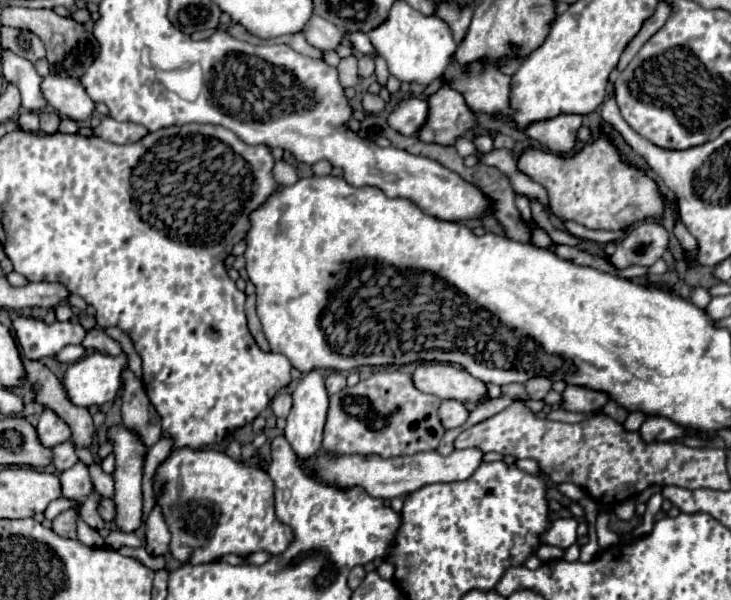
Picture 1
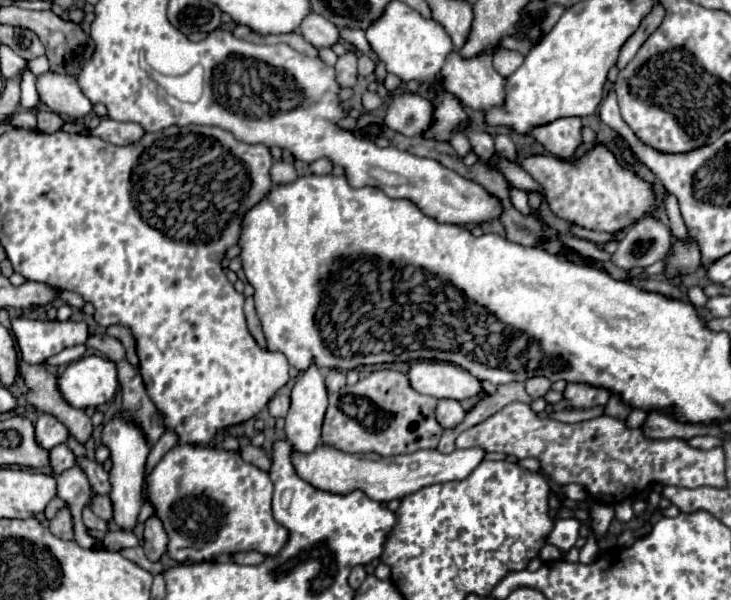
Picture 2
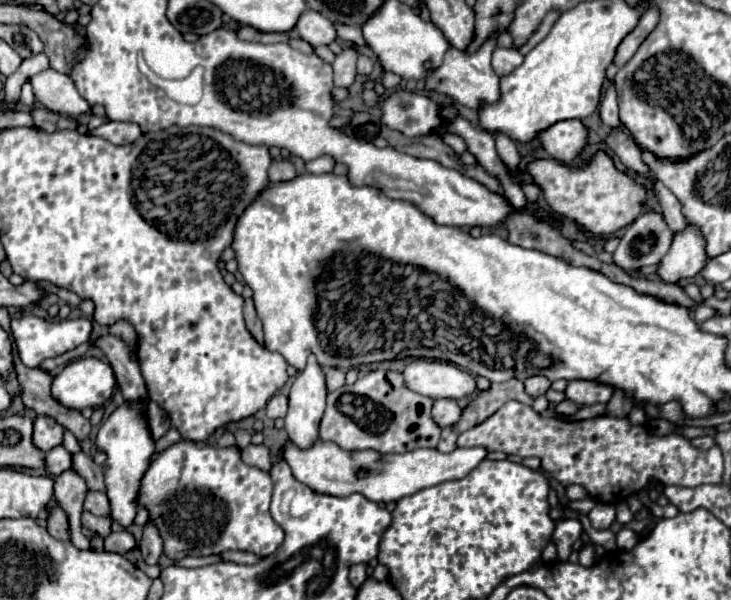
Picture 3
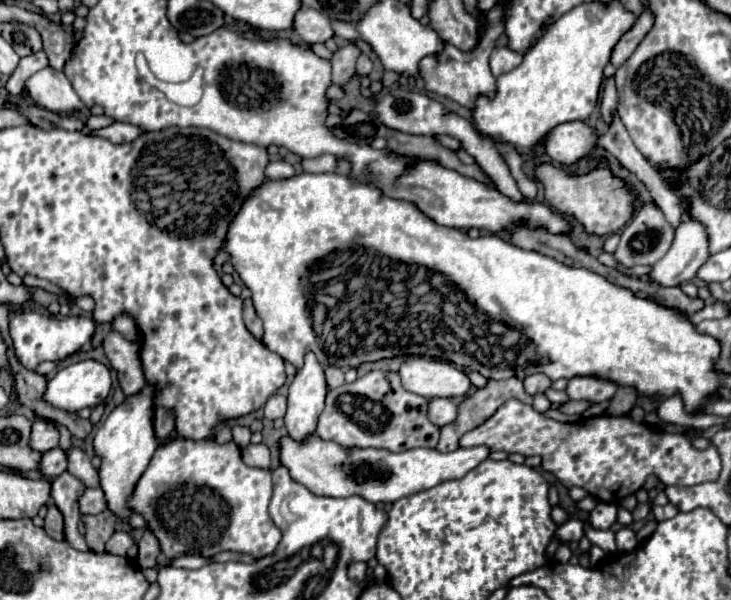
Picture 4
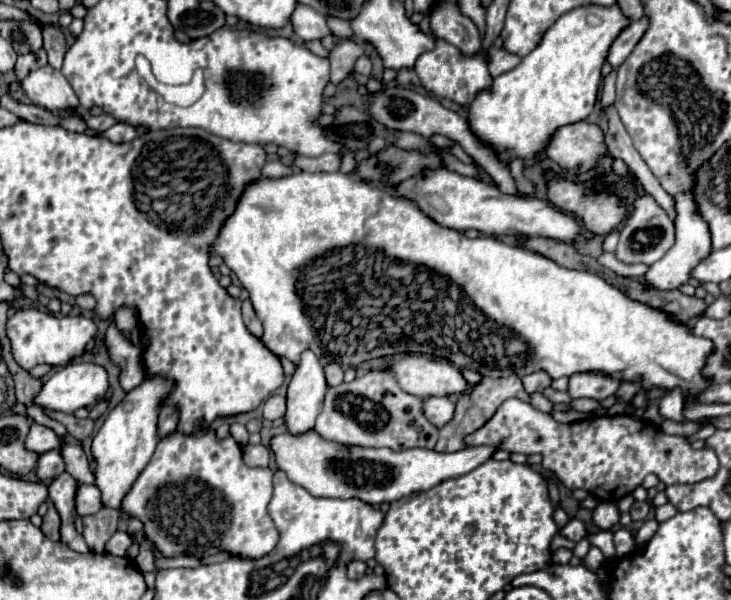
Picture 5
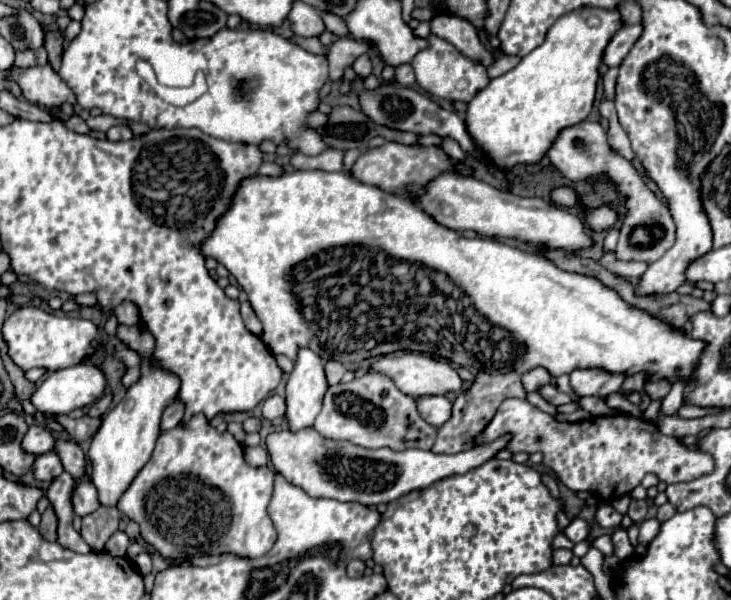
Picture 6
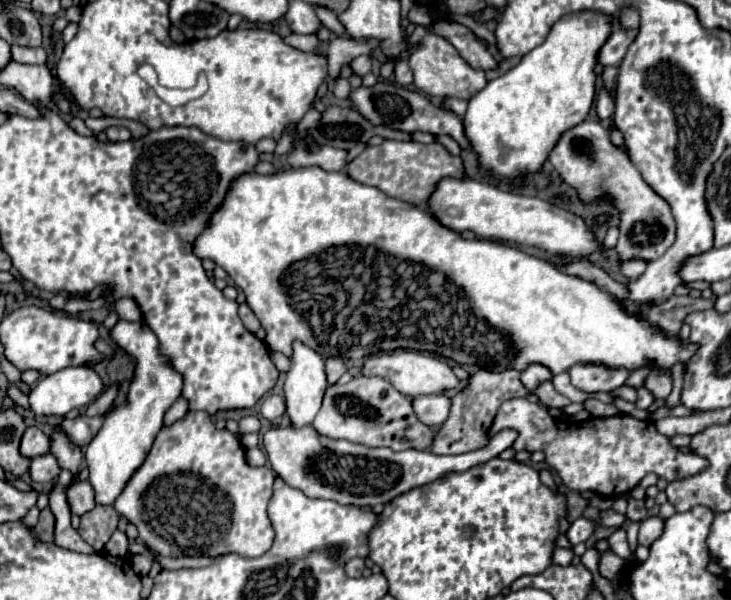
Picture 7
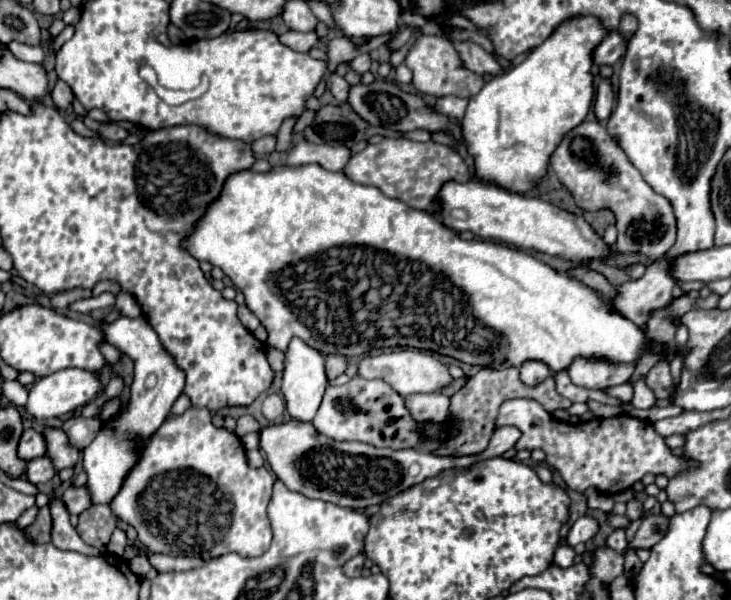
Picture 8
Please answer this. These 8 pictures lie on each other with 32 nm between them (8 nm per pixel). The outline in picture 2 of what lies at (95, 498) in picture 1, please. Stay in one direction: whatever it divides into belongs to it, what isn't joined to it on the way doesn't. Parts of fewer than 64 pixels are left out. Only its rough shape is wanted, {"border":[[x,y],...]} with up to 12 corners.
{"border":[[84,506],[82,520],[90,530],[104,532],[106,522]]}

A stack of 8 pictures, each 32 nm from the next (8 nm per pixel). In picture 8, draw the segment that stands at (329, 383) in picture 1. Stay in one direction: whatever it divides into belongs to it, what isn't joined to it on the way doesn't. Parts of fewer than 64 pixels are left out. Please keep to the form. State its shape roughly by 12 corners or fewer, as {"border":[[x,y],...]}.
{"border":[[344,356],[326,358],[328,380],[346,372]]}

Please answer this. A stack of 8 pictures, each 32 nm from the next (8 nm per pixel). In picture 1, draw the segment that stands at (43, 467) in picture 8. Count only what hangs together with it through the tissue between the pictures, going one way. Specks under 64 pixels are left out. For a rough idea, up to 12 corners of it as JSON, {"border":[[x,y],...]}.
{"border":[[72,440],[54,448],[54,464],[58,472],[78,462]]}

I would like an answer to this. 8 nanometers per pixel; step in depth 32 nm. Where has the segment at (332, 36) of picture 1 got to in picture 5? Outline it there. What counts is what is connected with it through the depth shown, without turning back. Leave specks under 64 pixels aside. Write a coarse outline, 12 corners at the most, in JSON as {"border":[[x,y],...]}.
{"border":[[304,4],[296,6],[292,26],[304,42],[332,34],[326,16]]}

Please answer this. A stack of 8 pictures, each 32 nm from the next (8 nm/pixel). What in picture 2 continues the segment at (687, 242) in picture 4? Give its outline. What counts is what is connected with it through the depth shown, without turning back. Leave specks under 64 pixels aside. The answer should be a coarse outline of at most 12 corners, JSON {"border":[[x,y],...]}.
{"border":[[676,242],[666,264],[666,276],[694,272],[700,266],[700,248]]}

